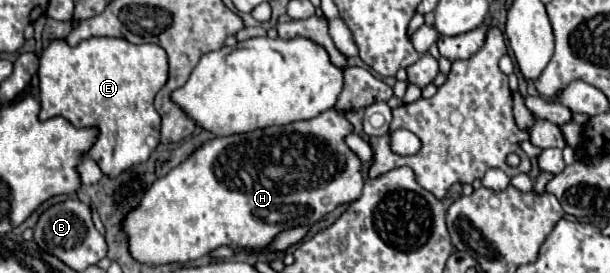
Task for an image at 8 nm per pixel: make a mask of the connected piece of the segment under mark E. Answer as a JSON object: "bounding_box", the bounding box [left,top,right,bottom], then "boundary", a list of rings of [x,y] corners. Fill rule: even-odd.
{"bounding_box":[40,37,168,177],"boundary":[[[90,37],[80,41],[76,47],[68,45],[66,39],[54,39],[40,55],[40,119],[46,121],[50,117],[64,117],[74,127],[98,127],[100,139],[88,151],[104,175],[116,177],[124,169],[144,163],[150,153],[156,149],[160,139],[160,115],[154,109],[154,97],[160,87],[168,79],[168,57],[162,47],[156,45],[134,45],[126,39],[116,37]]]}

